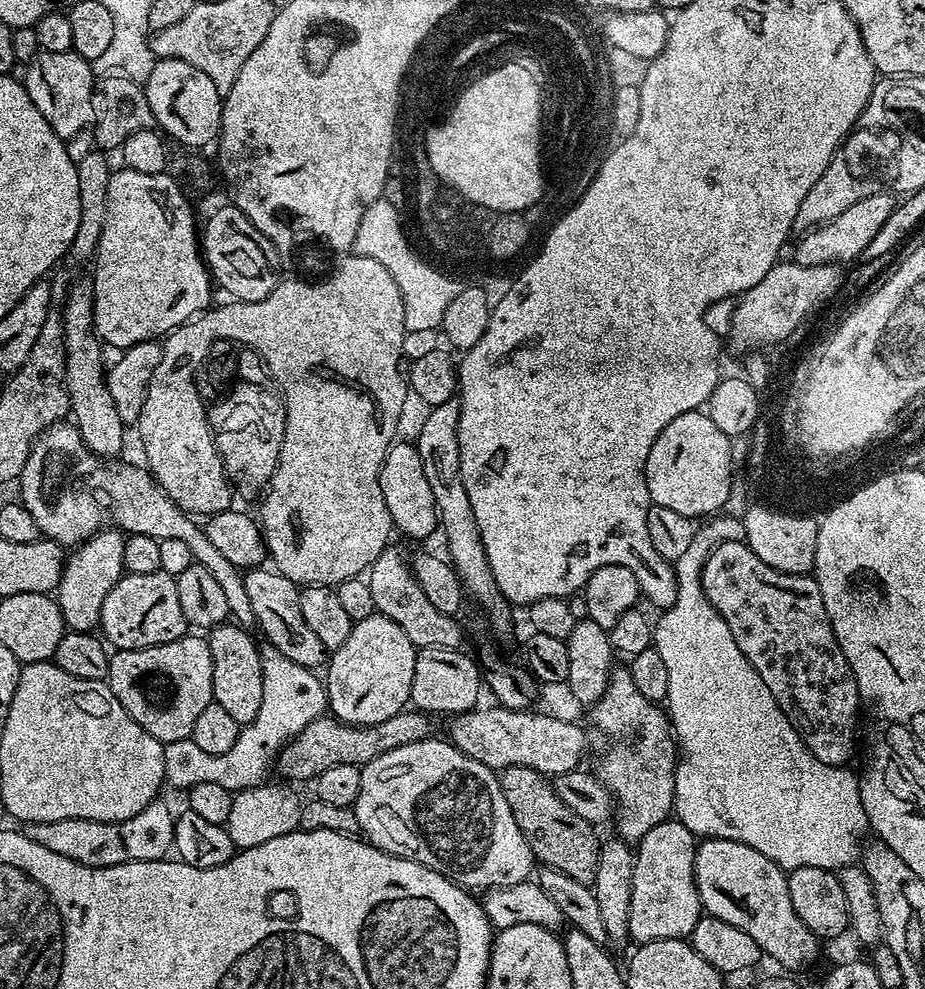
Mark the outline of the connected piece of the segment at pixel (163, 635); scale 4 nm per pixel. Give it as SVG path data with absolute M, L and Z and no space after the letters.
M162 571L121 576L102 602L98 628L103 639L116 650L149 648L162 642L174 642L185 635L186 621L182 602L178 602L176 577Z

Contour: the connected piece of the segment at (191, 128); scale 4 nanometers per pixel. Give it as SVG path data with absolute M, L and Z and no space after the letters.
M169 56L157 59L150 70L150 78L143 85L150 109L153 111L155 127L165 137L177 140L188 148L200 148L217 139L220 134L224 102L218 86L210 82L209 76L202 74L190 62L182 62Z

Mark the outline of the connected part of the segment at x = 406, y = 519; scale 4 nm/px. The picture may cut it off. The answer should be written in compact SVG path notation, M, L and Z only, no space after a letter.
M394 442L388 448L386 458L380 467L380 485L386 510L390 510L392 527L397 533L409 536L412 540L424 540L433 531L437 531L440 515L434 502L434 493L430 491L430 482L422 471L422 458L415 443L400 444Z

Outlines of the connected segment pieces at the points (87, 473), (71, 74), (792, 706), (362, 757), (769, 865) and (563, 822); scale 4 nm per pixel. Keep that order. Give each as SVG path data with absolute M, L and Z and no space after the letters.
M57 422L45 428L32 443L18 481L19 503L24 504L34 522L38 522L41 537L61 546L75 546L111 525L108 523L113 520L117 529L134 536L146 534L146 538L158 541L179 538L190 546L193 561L210 570L218 586L222 586L229 617L242 628L255 629L256 619L250 598L246 595L244 572L210 542L205 529L200 524L196 525L197 521L189 513L179 508L161 490L160 483L147 467L139 463L116 463L120 462L105 462L101 457L93 456L86 442L82 442L82 434L75 423Z
M37 52L35 58L27 64L24 89L30 94L30 102L38 106L38 111L46 122L58 134L60 139L68 142L84 127L93 123L91 112L91 94L94 73L89 61L83 60L77 52Z
M731 540L722 542L708 555L702 566L700 585L710 606L714 606L714 610L718 610L718 614L726 622L726 626L730 626L730 634L734 634L734 642L738 642L738 650L742 650L742 654L746 654L750 666L754 666L754 670L758 670L762 682L766 682L766 690L770 690L770 694L774 694L774 702L778 702L784 718L792 723L794 730L810 750L810 754L814 754L814 758L818 758L818 762L826 762L826 766L845 767L849 763L848 759L856 752L856 719L861 719L862 705L856 679L846 662L846 654L842 654L842 646L838 646L838 638L834 638L834 626L830 626L830 618L826 614L826 602L822 602L822 590L818 586L815 575L795 576L786 574L782 570L774 570L774 566L766 566L766 562L762 562L762 558L758 558L758 554L754 554L754 550L750 550L747 543Z
M405 710L399 712L399 714L397 714L394 718L386 718L386 722L378 722L374 726L358 726L356 728L352 724L344 724L331 714L325 714L320 716L314 722L310 722L310 726L306 726L295 738L288 741L288 743L284 745L283 750L276 756L274 768L277 773L280 771L281 774L285 776L281 776L285 781L296 782L292 780L308 780L308 782L312 782L315 781L316 777L322 774L322 770L330 770L330 766L363 766L365 764L369 764L374 758L378 758L382 754L386 754L386 750L398 750L398 746L410 746L410 742L422 742L423 740L429 739L429 737L433 735L432 720L433 717L429 715L429 713L421 712L419 710Z
M704 838L696 849L696 885L703 911L714 918L722 918L722 922L730 922L730 926L738 926L758 942L765 957L777 960L781 969L800 968L808 964L819 954L821 945L818 938L808 929L806 922L794 914L794 902L790 902L788 877L785 869L779 868L766 854L754 850L754 846L746 846L733 840L713 840Z
M514 766L503 769L499 778L502 798L506 798L506 806L510 806L510 814L514 814L514 822L518 822L518 830L522 830L522 838L526 838L533 857L574 878L574 882L591 886L594 874L598 874L598 854L602 843L601 837L596 837L597 829L593 824L586 818L578 818L578 814L558 798L549 777L541 772L526 766Z

